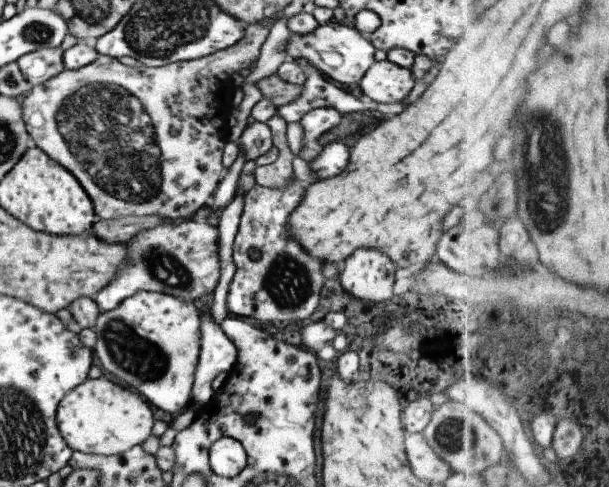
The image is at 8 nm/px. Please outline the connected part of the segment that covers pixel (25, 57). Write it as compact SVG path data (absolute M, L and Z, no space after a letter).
M60 47L36 49L20 55L16 62L23 77L33 87L46 79L56 76L65 68L62 60L63 51Z

